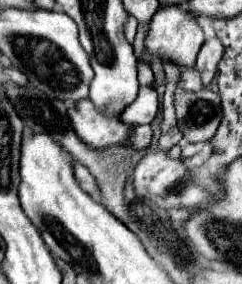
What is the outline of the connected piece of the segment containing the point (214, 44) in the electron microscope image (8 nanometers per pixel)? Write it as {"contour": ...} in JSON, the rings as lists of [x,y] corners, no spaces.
{"contour":[[[216,38],[204,42],[204,46],[200,48],[198,60],[196,60],[196,70],[202,76],[202,86],[208,86],[212,82],[212,78],[218,70],[218,62],[222,60],[222,54],[224,54],[224,50]]]}

